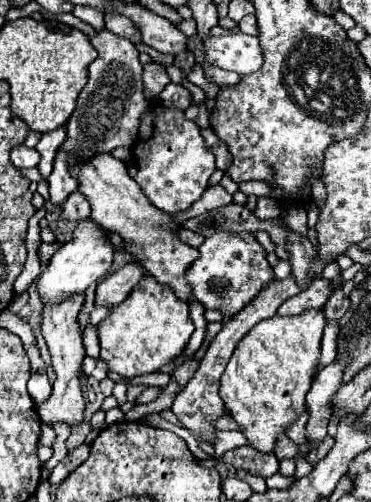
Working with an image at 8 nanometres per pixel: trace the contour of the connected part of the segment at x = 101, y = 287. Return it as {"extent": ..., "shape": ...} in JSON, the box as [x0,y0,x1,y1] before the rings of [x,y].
{"extent":[96,262,144,306],"shape":[[[130,262],[110,274],[106,280],[98,284],[96,290],[96,306],[118,306],[128,298],[132,288],[144,278],[144,266],[140,262]]]}

